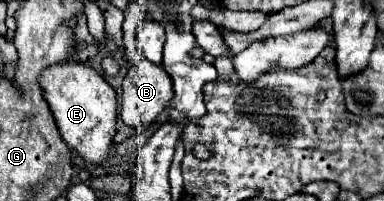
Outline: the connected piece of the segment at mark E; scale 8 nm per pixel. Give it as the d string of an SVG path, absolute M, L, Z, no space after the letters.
M64 62L44 68L40 88L52 110L62 140L74 146L86 162L102 164L112 156L112 138L116 134L116 92L88 64Z

